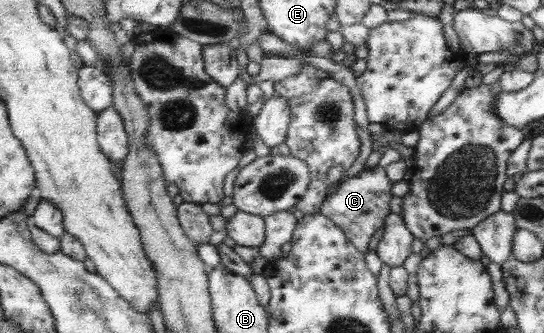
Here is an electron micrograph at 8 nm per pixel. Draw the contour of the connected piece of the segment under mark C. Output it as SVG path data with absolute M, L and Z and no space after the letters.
M387 167L365 168L358 175L341 182L325 201L321 212L343 227L355 246L369 253L375 234L386 226L387 219L392 213L391 200L395 198L393 184L394 180L389 177Z

